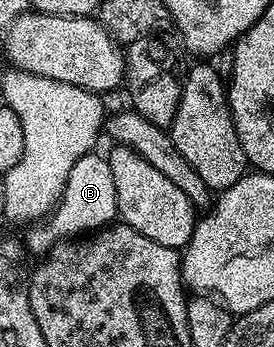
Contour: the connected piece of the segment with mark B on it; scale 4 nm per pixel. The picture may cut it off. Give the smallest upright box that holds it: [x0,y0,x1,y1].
[26,153,118,253]

